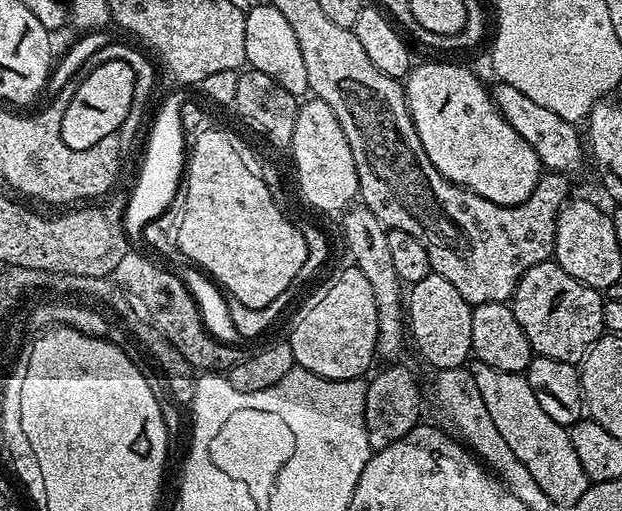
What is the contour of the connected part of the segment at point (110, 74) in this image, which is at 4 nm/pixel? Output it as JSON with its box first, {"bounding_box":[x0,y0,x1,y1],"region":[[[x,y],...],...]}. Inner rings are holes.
{"bounding_box":[62,61,135,150],"region":[[[123,61],[105,62],[96,67],[79,85],[75,98],[64,111],[62,134],[63,142],[71,146],[71,150],[87,150],[87,146],[95,146],[107,134],[118,130],[120,124],[127,118],[127,112],[132,106],[132,96],[135,94],[135,74],[131,66]]]}

